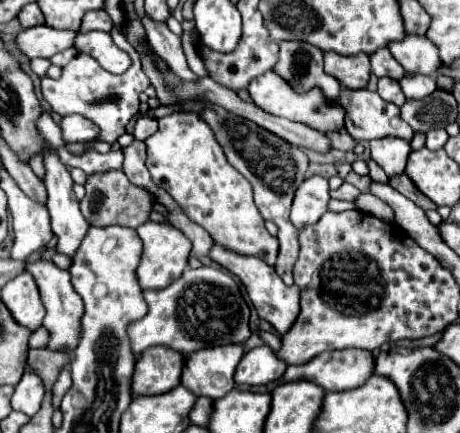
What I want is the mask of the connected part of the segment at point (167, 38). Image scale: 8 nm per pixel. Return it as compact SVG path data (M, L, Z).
M143 18L145 30L149 32L149 44L155 50L155 54L169 66L169 70L181 80L181 82L195 82L199 76L195 76L185 60L181 38L175 36L169 28L153 28L149 20Z

